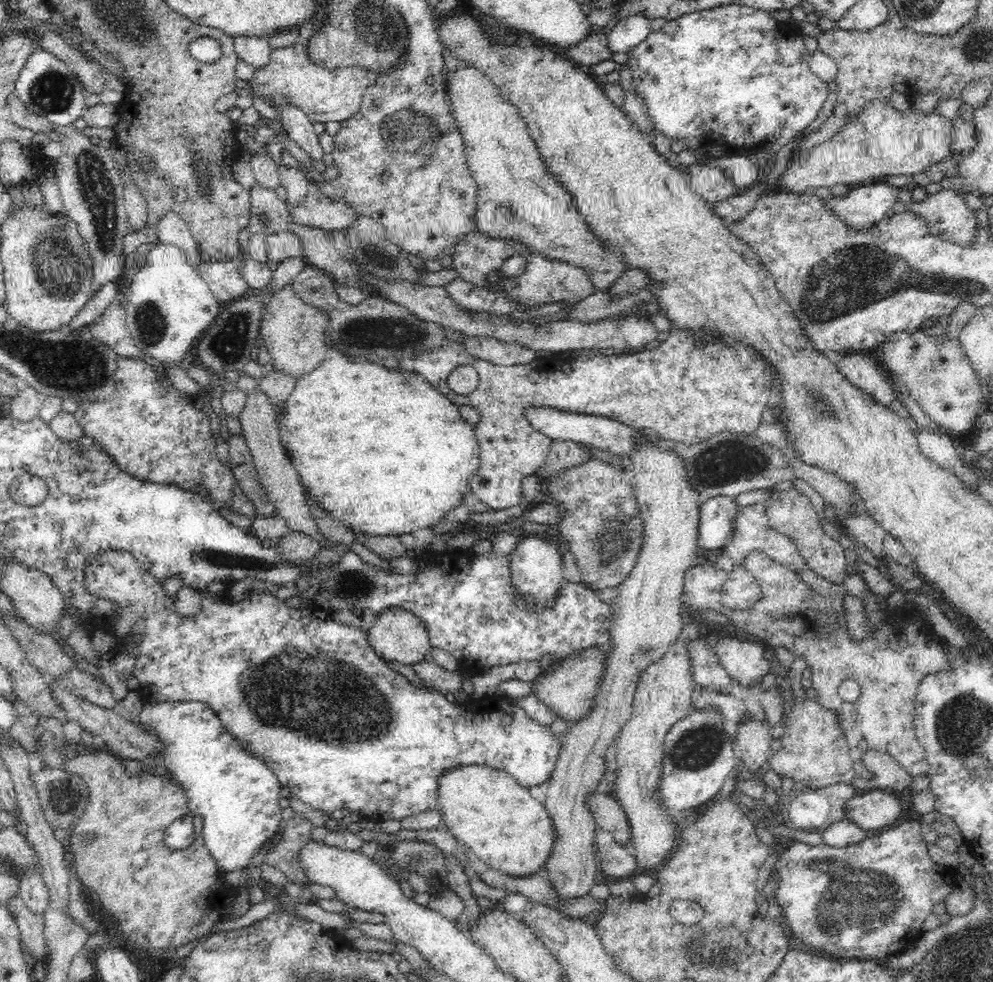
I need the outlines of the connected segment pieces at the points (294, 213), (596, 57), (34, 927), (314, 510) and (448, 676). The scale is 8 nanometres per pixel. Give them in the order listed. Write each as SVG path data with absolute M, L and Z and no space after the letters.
M309 179L308 195L302 205L289 208L289 212L296 225L308 225L329 231L342 231L362 216L356 215L350 205L342 201L332 202L332 199L321 195L312 179Z
M590 33L582 42L569 46L566 50L566 56L570 60L576 60L584 66L592 66L612 58L613 52L607 45L607 33Z
M20 894L14 896L6 904L7 909L17 920L21 934L21 942L26 951L30 953L27 962L35 964L42 957L47 956L47 942L44 934L44 913L28 911L28 906L23 904Z
M305 486L304 492L306 502L309 504L310 512L325 538L342 544L340 550L350 551L348 549L350 549L351 543L356 540L354 532L350 531L342 521L332 517L332 513L326 511L326 509L308 493Z
M420 662L412 666L414 672L426 686L434 688L438 692L446 695L447 693L456 694L463 692L460 670L448 671L442 669L436 662Z

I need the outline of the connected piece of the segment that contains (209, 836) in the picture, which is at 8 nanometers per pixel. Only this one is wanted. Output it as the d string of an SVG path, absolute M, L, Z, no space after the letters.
M178 700L178 702L146 702L140 712L138 723L149 728L162 743L164 752L160 760L168 768L169 779L175 780L188 797L192 816L203 818L203 839L210 854L216 859L224 872L234 872L248 868L252 864L255 852L279 829L282 809L278 805L281 797L277 776L266 762L256 755L246 753L241 744L230 736L227 728L221 724L217 714L207 705L196 700Z

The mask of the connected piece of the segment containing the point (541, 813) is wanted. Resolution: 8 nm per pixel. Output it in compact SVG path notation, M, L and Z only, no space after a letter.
M458 766L451 768L450 770L444 771L439 776L437 799L437 809L440 813L442 813L443 824L447 826L450 834L456 838L459 846L462 846L465 850L469 851L473 857L480 858L493 869L515 877L528 876L538 872L542 873L544 863L546 862L546 859L549 859L549 854L551 853L556 838L552 819L548 814L542 798L530 795L529 788L522 787L522 785L518 784L518 781L512 778L512 776L510 776L507 772L488 768L486 766Z

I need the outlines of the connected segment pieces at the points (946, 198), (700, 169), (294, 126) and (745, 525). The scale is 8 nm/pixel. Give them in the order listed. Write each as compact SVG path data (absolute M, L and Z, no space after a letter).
M931 189L926 200L906 207L906 212L926 219L926 225L934 237L965 247L971 245L977 236L976 212L956 191Z
M704 163L692 164L688 166L688 175L690 188L710 206L739 193L734 187L732 176L722 168L710 168Z
M293 104L278 107L281 110L278 116L281 118L286 136L296 142L312 160L323 161L325 152L320 146L320 138L314 131L313 122L308 115Z
M763 503L740 508L734 522L734 534L732 534L730 542L724 547L727 556L734 562L743 561L750 551L758 550L764 551L770 559L774 559L774 562L788 567L794 572L798 573L798 570L807 568L806 559L802 557L802 553L794 545L794 542L790 541L788 536L770 528L767 514L764 512Z

